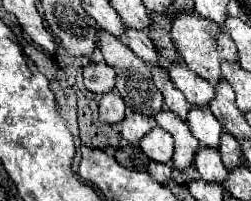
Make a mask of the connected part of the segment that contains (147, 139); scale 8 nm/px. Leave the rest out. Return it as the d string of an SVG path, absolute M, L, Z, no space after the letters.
M155 126L153 130L149 130L141 142L139 142L139 148L155 162L163 162L167 164L173 156L173 138L167 130Z

